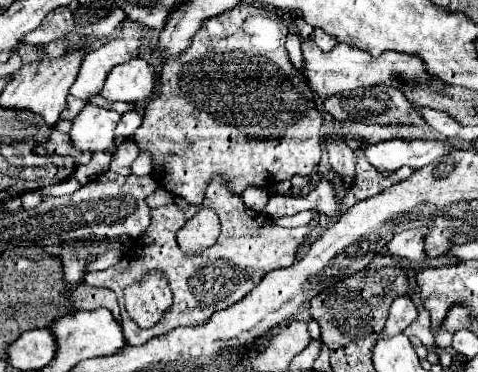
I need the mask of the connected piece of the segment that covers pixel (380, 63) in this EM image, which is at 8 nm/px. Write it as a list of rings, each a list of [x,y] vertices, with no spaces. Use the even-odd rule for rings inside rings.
[[[305,41],[303,43],[303,73],[305,79],[311,87],[311,91],[319,93],[319,97],[343,93],[343,91],[353,91],[359,87],[373,87],[373,85],[385,85],[385,87],[431,87],[435,93],[443,93],[449,85],[443,83],[441,79],[435,79],[435,75],[429,75],[427,69],[423,67],[423,59],[417,55],[407,55],[407,53],[395,53],[395,51],[385,51],[379,57],[367,55],[365,51],[359,51],[355,47],[337,43],[331,51],[321,51],[315,41]]]

